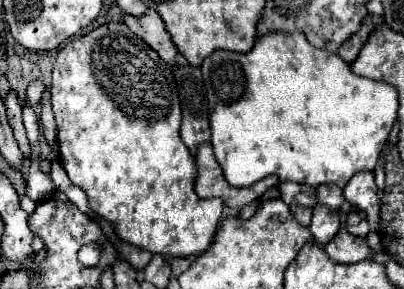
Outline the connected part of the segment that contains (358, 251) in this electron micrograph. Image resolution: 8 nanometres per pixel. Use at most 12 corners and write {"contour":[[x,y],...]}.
{"contour":[[344,228],[324,246],[334,262],[372,258],[366,238]]}

